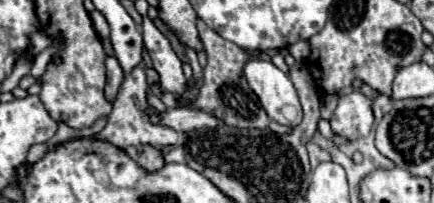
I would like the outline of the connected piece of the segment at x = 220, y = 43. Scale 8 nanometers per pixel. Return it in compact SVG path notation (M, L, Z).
M197 21L197 29L199 29L201 41L205 45L207 67L203 71L205 83L203 83L203 87L199 91L199 97L189 107L211 113L211 115L219 117L221 121L225 121L227 125L231 125L231 127L265 129L269 125L269 117L265 115L265 109L255 103L255 95L253 95L253 91L249 89L249 85L247 85L245 77L243 77L243 65L251 55L243 53L243 49L237 47L235 43L229 43L227 39L219 37L213 29L209 29L201 21Z

